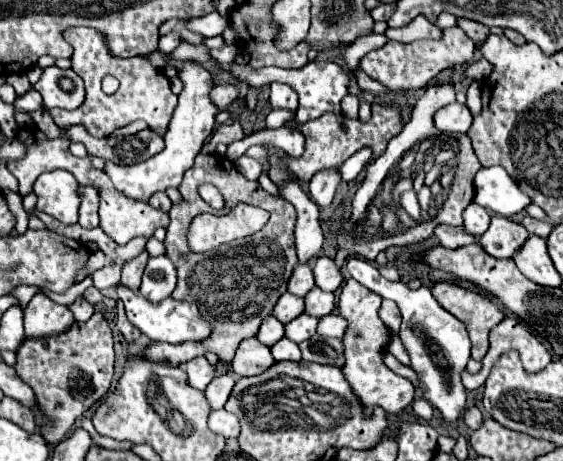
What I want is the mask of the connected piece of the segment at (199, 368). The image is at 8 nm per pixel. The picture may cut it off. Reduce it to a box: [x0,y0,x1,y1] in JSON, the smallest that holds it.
[182,356,214,390]

